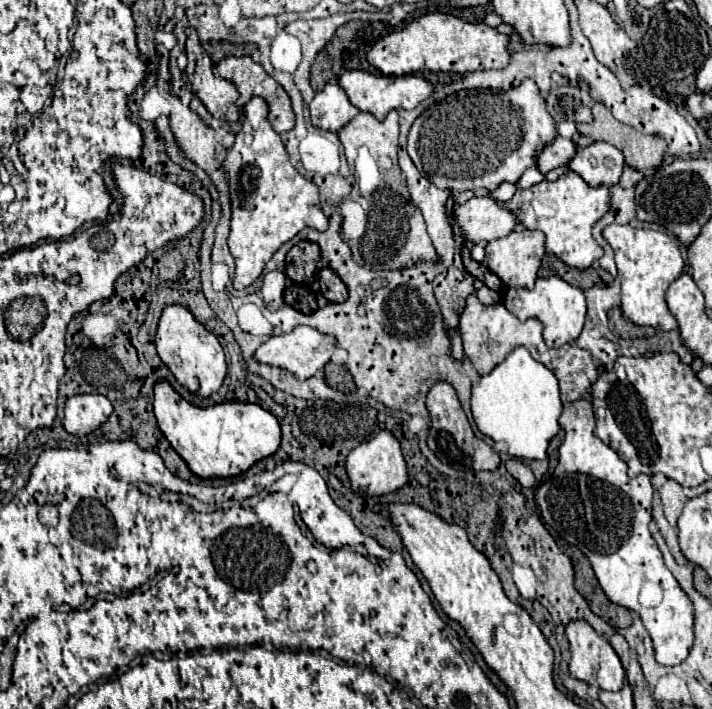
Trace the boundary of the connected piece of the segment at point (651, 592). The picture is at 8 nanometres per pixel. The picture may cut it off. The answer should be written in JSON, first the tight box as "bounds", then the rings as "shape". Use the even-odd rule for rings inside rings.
{"bounds":[535,400,693,666],"shape":[[[589,400],[565,404],[559,424],[565,430],[559,464],[551,482],[541,484],[535,492],[543,522],[589,558],[599,586],[613,604],[641,616],[653,640],[655,660],[663,666],[681,664],[693,642],[693,604],[665,568],[649,534],[653,498],[649,476],[631,478],[627,464],[595,436],[595,416]]]}

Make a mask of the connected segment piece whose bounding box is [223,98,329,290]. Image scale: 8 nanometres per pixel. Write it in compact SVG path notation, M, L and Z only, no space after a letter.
M251 98L243 106L243 124L235 136L233 148L223 160L231 196L231 232L229 252L235 260L233 286L243 290L251 286L263 272L271 256L305 228L327 230L329 220L321 210L317 186L305 180L289 162L289 154L267 120L267 104L263 98Z

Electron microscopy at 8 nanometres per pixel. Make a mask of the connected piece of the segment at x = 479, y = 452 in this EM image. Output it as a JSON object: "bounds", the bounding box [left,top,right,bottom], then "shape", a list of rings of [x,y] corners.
{"bounds":[427,382,499,472],"shape":[[[437,382],[427,394],[427,410],[431,414],[431,428],[429,428],[429,436],[427,436],[427,446],[435,452],[435,456],[443,464],[449,464],[455,470],[465,470],[465,472],[497,470],[499,468],[499,454],[495,454],[491,450],[491,446],[487,446],[483,440],[479,440],[473,434],[453,386],[449,386],[447,382]]]}

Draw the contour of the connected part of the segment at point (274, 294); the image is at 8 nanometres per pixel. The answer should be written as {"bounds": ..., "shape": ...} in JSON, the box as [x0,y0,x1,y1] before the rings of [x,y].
{"bounds":[261,270,287,310],"shape":[[[273,270],[273,272],[265,274],[263,284],[261,284],[261,296],[263,296],[263,302],[269,310],[277,310],[283,306],[285,284],[287,284],[287,278],[283,272]]]}

